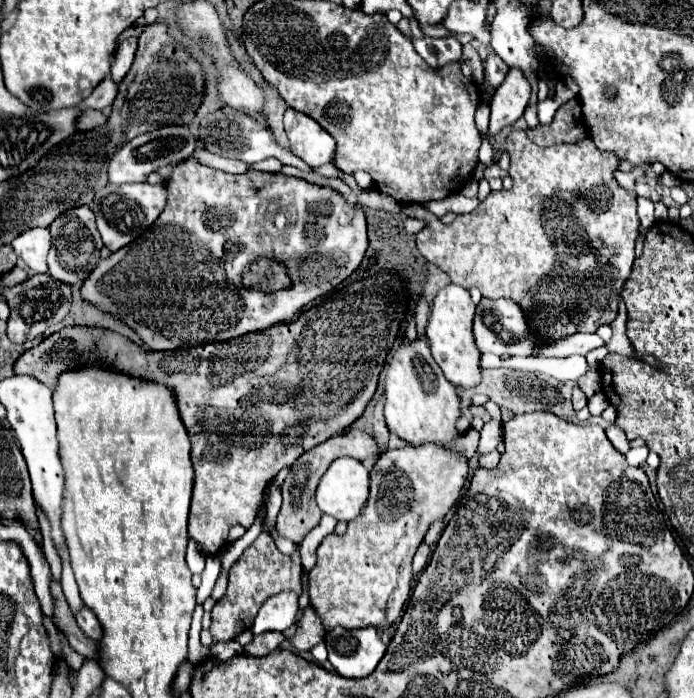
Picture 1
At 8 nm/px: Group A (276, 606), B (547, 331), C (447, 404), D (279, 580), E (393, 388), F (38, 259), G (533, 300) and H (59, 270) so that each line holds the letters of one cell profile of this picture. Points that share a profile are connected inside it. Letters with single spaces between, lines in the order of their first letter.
A
B G
C E
D
F
H

